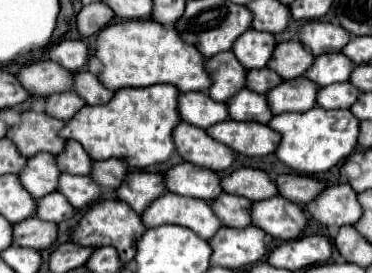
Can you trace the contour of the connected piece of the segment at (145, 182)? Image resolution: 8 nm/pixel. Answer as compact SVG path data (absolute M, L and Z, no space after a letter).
M131 171L125 175L123 183L117 187L117 199L131 205L139 215L149 207L149 203L165 193L163 175Z

